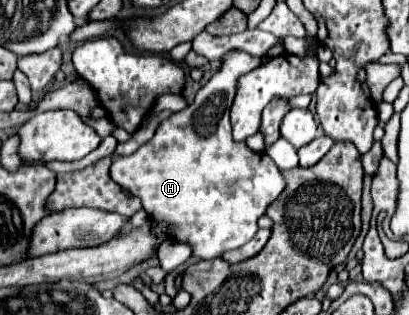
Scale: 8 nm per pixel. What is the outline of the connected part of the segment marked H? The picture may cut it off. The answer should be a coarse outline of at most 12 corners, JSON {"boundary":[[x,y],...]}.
{"boundary":[[241,49],[111,179],[195,259],[245,245],[285,189],[231,139]]}

